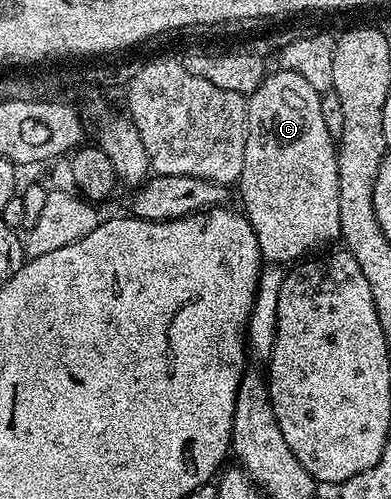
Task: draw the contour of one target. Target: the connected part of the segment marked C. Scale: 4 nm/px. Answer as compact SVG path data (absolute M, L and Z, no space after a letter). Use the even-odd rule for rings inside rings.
M285 68L277 69L278 71L267 74L262 85L255 90L254 94L250 95L247 109L247 139L246 150L243 158L243 169L237 179L237 188L240 187L240 197L242 199L242 211L248 218L248 223L255 229L258 237L257 250L263 260L271 264L290 265L308 254L317 252L314 251L333 240L336 241L340 236L339 220L339 202L338 202L338 173L337 173L337 157L335 140L328 131L323 120L322 112L320 112L321 92L318 92L302 77L302 75L292 72Z

